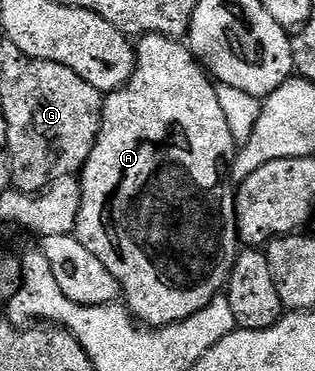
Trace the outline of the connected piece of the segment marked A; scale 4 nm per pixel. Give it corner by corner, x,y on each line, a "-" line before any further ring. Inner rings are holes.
147,33
139,41
142,42
137,42
136,45
134,73
129,83
121,85
112,93
105,94
102,103
102,126
80,174
82,206
78,216
76,236
80,243
84,243
84,247
88,247
88,251
92,251
92,255
96,255
96,259
100,259
100,263
104,263
104,267
108,267
108,271
112,271
112,275
118,280
124,304
131,314
147,327
161,327
188,319
196,315
196,311
208,307
208,303
212,303
212,299
225,290
230,280
234,260
240,252
238,224
234,214
235,190
232,185
230,189
229,183
226,182
226,173
228,177
236,156
236,143
232,139
228,119
224,119
220,99
216,99
215,82
195,57
189,44
159,33

